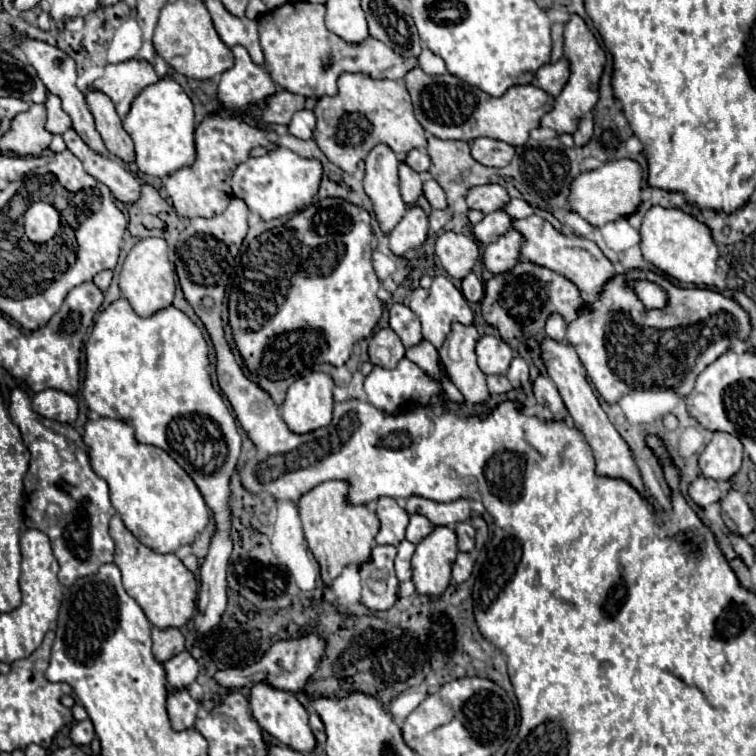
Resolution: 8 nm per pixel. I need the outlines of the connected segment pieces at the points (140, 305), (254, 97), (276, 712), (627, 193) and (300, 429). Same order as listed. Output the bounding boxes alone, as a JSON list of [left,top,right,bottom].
[[120,237,176,317],[218,45,276,111],[250,681,316,753],[570,159,642,227],[282,371,334,433]]

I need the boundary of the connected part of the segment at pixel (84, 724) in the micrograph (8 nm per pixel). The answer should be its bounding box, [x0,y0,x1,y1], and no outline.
[70,719,94,747]

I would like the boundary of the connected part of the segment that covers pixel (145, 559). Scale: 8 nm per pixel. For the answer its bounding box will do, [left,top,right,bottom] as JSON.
[110,515,198,627]

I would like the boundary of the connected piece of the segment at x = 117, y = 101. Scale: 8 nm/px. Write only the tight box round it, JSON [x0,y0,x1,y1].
[92,59,160,117]

